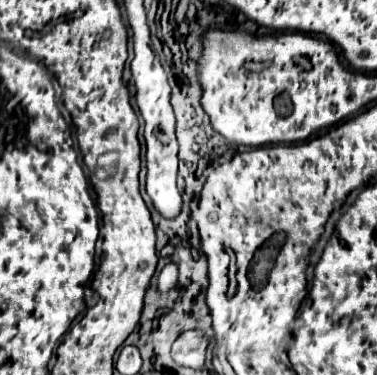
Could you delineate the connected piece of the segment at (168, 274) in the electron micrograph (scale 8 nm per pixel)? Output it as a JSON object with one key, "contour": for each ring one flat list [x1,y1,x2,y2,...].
{"contour":[[168,262,158,274,158,294,168,294,178,286,178,266,176,262]]}

